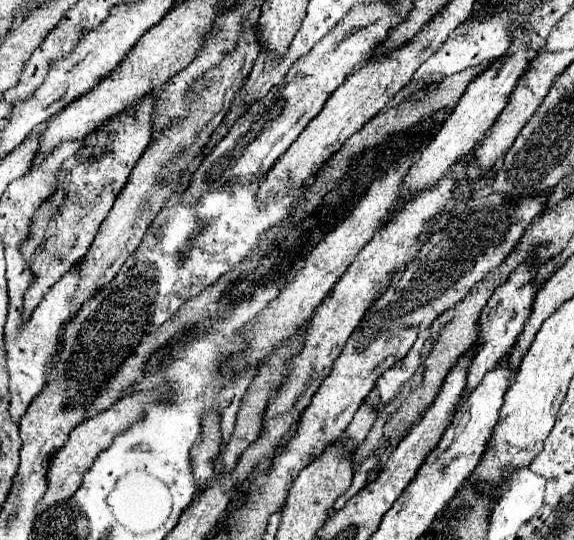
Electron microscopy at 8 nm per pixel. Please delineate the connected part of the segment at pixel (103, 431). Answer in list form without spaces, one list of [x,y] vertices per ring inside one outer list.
[[[134,393],[130,397],[124,397],[124,399],[116,401],[110,409],[106,409],[106,411],[82,421],[78,427],[74,427],[70,431],[68,443],[54,453],[54,457],[48,465],[48,489],[46,489],[40,505],[36,507],[36,513],[40,515],[44,509],[52,507],[54,503],[68,501],[74,495],[76,487],[80,487],[82,473],[92,467],[98,453],[102,449],[108,449],[108,445],[112,445],[112,439],[116,437],[116,433],[122,433],[124,429],[128,429],[132,423],[136,423],[142,417],[144,403],[150,403],[150,401],[156,401],[156,399],[158,399],[156,393]]]

